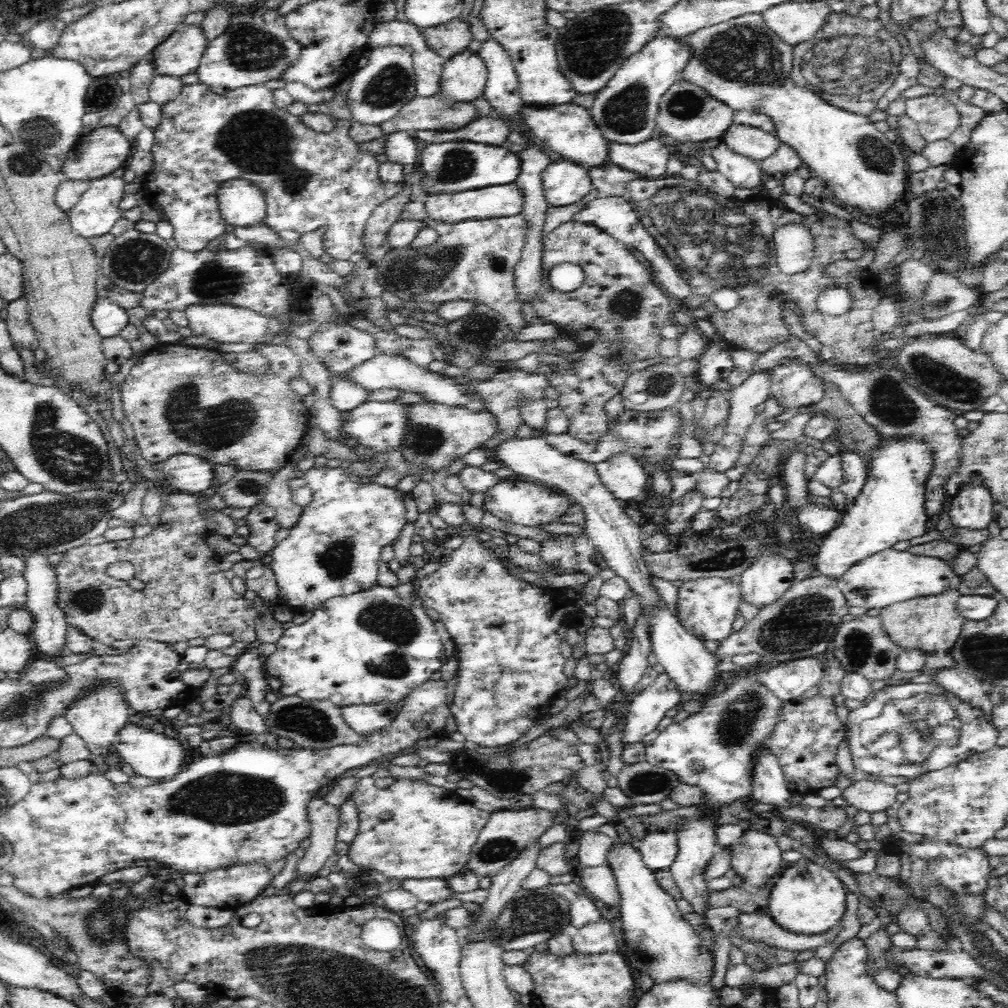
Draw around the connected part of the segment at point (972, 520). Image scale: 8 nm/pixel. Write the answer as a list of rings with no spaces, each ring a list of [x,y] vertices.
[[[984,481],[967,482],[948,504],[948,514],[954,526],[987,528],[994,518],[994,497]]]

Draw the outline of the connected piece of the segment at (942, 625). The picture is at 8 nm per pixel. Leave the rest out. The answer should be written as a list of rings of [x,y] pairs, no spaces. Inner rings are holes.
[[[948,590],[938,597],[924,597],[897,602],[880,610],[884,634],[904,653],[919,650],[926,658],[938,652],[950,652],[958,642],[965,618],[959,614],[956,605],[960,594],[958,590]]]

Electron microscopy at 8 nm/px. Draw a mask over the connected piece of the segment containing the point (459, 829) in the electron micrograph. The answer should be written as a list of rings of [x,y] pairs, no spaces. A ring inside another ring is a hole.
[[[380,767],[372,776],[358,779],[352,796],[356,802],[359,828],[350,844],[348,856],[356,866],[378,870],[386,878],[448,878],[462,872],[471,848],[482,828],[490,819],[490,812],[478,810],[472,800],[460,798],[455,791],[431,786],[423,780],[395,778]],[[390,778],[386,788],[378,788],[375,781]],[[390,813],[390,820],[382,821],[382,814]]]

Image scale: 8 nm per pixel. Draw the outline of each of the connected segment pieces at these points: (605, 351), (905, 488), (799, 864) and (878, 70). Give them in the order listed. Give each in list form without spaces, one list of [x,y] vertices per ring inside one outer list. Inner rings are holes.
[[[572,220],[562,223],[546,234],[544,250],[542,250],[544,270],[544,285],[532,302],[532,308],[538,320],[544,324],[554,324],[570,338],[578,338],[583,352],[582,360],[574,362],[573,368],[562,372],[548,373],[553,394],[559,402],[559,408],[566,414],[569,421],[569,435],[582,442],[599,442],[608,432],[608,418],[604,415],[604,404],[611,397],[620,394],[626,378],[633,372],[647,366],[662,363],[658,351],[660,342],[664,339],[661,330],[667,325],[674,325],[670,298],[653,282],[652,271],[646,270],[644,264],[636,259],[629,248],[616,238],[588,224],[579,224]],[[570,262],[580,266],[585,275],[583,284],[574,292],[560,292],[549,284],[550,271],[554,266]]]
[[[880,435],[880,442],[873,446],[869,454],[864,488],[856,498],[854,506],[843,512],[839,525],[821,542],[820,552],[813,558],[815,568],[830,577],[839,577],[864,558],[878,554],[881,550],[894,546],[896,542],[910,540],[928,532],[933,520],[928,516],[924,502],[926,502],[928,480],[936,466],[934,454],[930,443],[916,435],[888,435],[887,437]]]
[[[805,856],[784,868],[771,890],[769,915],[786,930],[820,934],[838,925],[846,912],[848,890],[836,874]]]
[[[832,12],[814,41],[794,46],[793,80],[811,87],[816,94],[834,106],[868,116],[877,108],[879,98],[894,84],[901,60],[899,41],[879,19],[868,20],[862,16]]]

